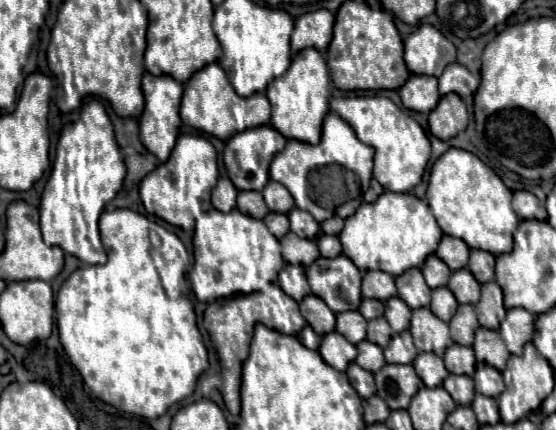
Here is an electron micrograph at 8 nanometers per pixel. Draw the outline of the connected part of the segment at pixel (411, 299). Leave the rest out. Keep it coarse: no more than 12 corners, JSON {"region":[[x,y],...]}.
{"region":[[418,268],[396,276],[398,296],[414,310],[428,306],[430,288]]}

